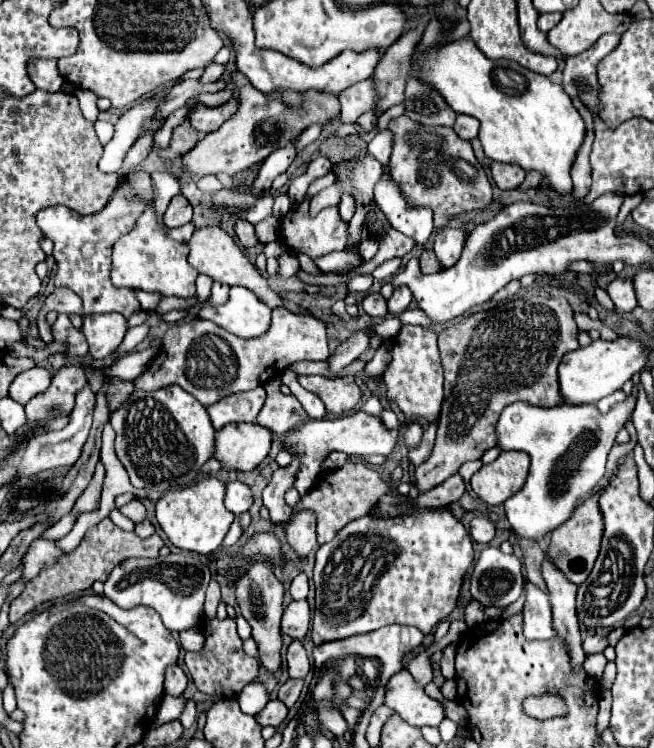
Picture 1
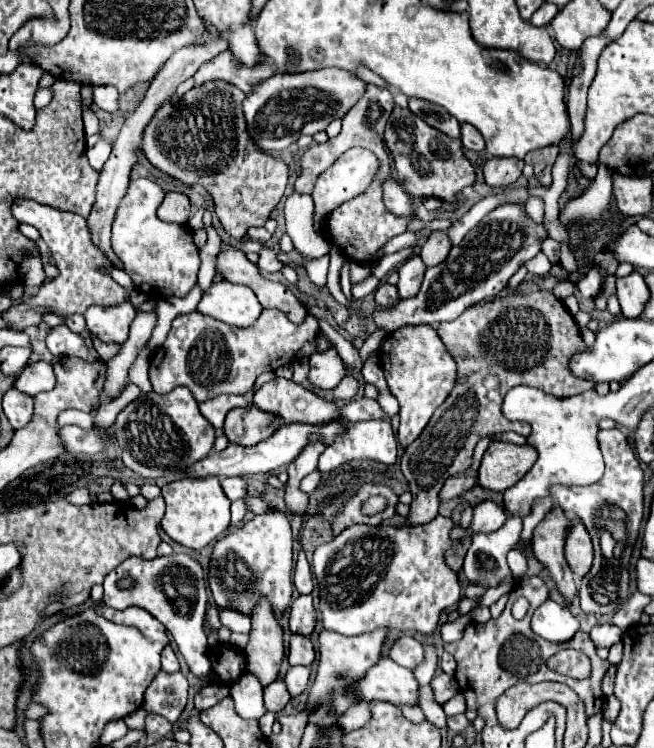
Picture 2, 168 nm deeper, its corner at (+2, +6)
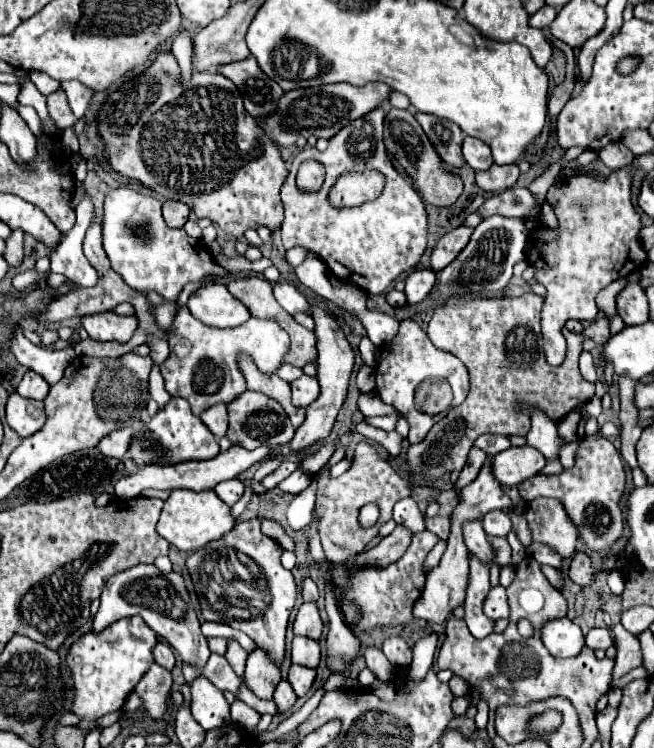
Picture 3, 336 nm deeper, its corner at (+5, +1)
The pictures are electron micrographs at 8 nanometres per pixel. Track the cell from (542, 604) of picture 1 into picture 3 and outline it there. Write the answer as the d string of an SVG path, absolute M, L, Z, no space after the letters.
M569 618L547 622L541 634L543 634L545 648L557 658L577 656L581 652L581 648L585 646L581 628L577 624L573 624Z

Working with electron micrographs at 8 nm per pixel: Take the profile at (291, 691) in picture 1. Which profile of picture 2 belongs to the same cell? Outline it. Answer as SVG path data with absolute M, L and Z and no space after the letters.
M290 667L286 677L284 677L288 693L292 697L300 695L306 689L306 685L308 685L308 677L310 677L310 669L308 667Z

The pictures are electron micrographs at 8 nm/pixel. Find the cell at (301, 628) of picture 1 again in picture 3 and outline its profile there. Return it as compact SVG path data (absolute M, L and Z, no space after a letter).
M303 604L297 612L297 618L295 618L295 624L293 624L293 632L295 634L301 634L301 636L307 636L307 638L313 638L313 640L319 640L321 634L323 634L323 620L319 616L319 610L315 604Z

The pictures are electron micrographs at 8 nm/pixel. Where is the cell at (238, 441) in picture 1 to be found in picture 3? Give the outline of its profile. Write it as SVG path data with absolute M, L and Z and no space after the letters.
M245 390L231 404L227 404L227 410L229 410L227 438L233 444L241 444L247 450L255 450L259 446L281 446L281 444L291 442L291 438L295 434L295 428L291 426L281 404L277 400L261 394L261 392Z

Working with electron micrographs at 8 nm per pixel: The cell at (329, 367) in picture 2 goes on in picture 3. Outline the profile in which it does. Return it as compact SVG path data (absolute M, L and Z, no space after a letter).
M301 376L299 380L295 380L291 384L291 390L293 390L293 404L295 406L309 406L313 400L317 400L319 396L319 382L317 378L311 378L311 376Z

